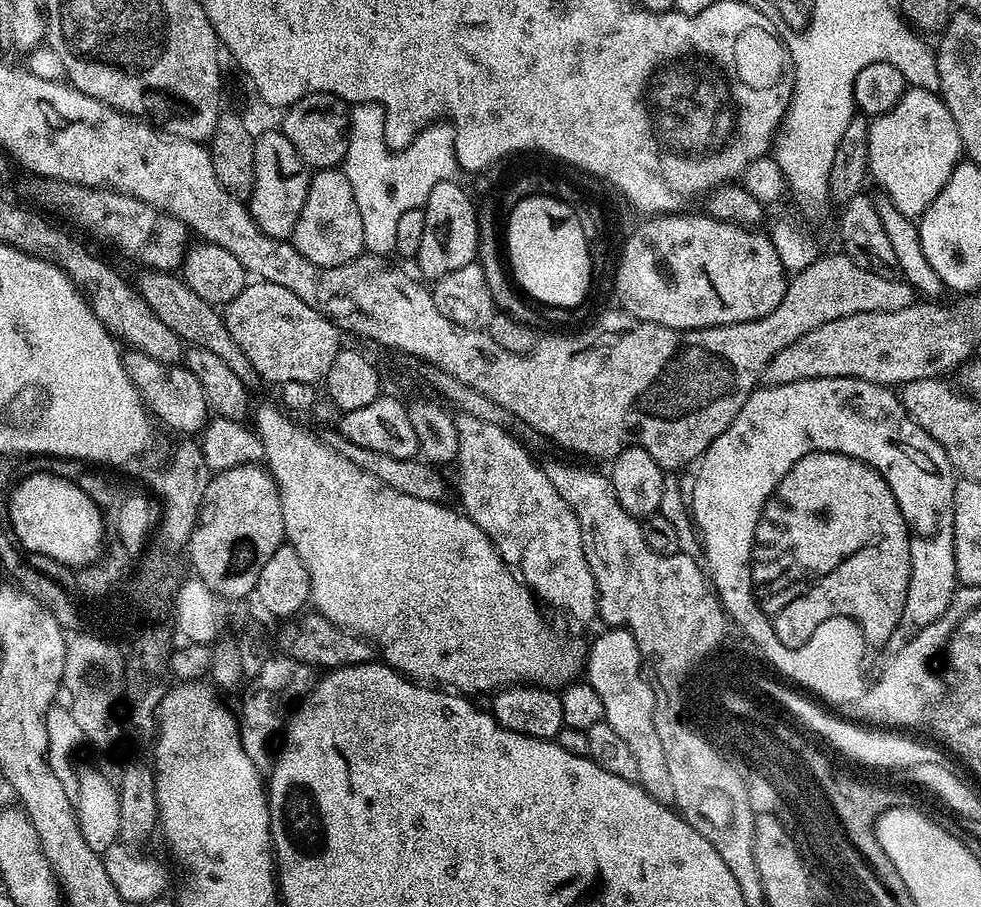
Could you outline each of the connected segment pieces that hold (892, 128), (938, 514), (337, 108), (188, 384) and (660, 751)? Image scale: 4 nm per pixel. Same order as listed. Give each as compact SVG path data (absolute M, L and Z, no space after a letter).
M909 87L890 111L875 117L868 125L871 179L880 183L879 191L890 198L903 216L923 216L961 160L958 126L954 126L950 110L935 92Z
M818 378L757 387L746 398L742 410L738 410L738 418L734 418L734 422L730 422L728 429L718 434L718 438L714 438L698 461L696 481L692 484L692 516L704 539L703 563L706 570L711 576L716 576L716 585L724 591L724 597L738 614L739 620L746 622L750 635L756 636L759 644L764 644L764 650L777 660L780 668L790 673L790 680L795 685L801 684L798 686L804 690L816 688L825 705L852 706L864 693L860 688L860 636L856 636L856 628L852 628L848 620L828 620L828 624L816 632L816 640L808 644L808 652L784 652L784 648L776 644L776 636L768 632L764 616L756 612L752 596L748 596L748 540L752 540L752 524L756 524L760 500L764 500L764 496L768 496L768 488L780 480L780 472L784 472L784 468L788 468L796 456L804 456L808 448L840 448L840 452L852 452L852 456L872 460L872 464L876 464L876 468L880 468L880 472L892 480L892 488L896 488L896 496L900 496L900 504L904 504L904 516L908 516L908 520L912 520L912 528L916 528L916 532L912 532L912 564L916 564L916 568L912 568L912 592L908 592L904 624L900 624L900 628L896 628L896 636L892 636L896 652L944 615L956 593L954 490L958 480L942 446L938 446L938 442L912 420L902 406L899 395L891 387L858 378Z
M311 92L283 109L284 116L278 124L279 131L294 145L294 150L304 159L309 169L335 168L343 165L344 145L348 138L350 108L340 97L331 92Z
M132 350L124 356L124 369L140 392L149 413L168 428L180 434L196 434L203 429L210 419L210 407L206 390L202 382L188 369L180 364L163 364L148 357L142 351Z
M609 627L593 642L592 649L587 649L586 679L602 697L604 720L634 753L634 759L638 762L640 787L659 804L671 805L674 801L673 782L669 767L666 766L665 748L658 738L655 722L651 717L653 694L647 685L648 677L641 664L638 643L627 628Z

